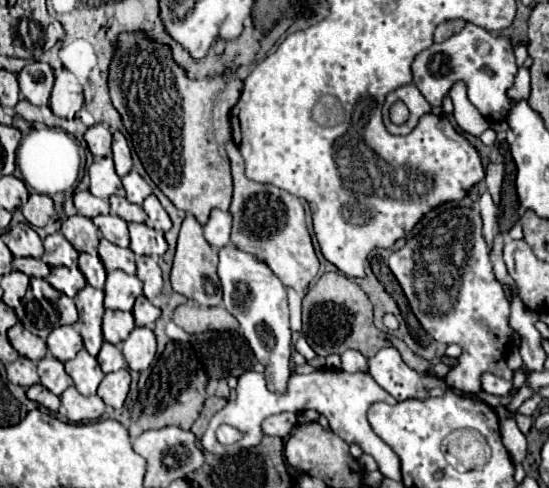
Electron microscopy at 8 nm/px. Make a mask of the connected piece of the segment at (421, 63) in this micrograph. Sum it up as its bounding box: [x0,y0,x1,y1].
[411,24,517,122]

